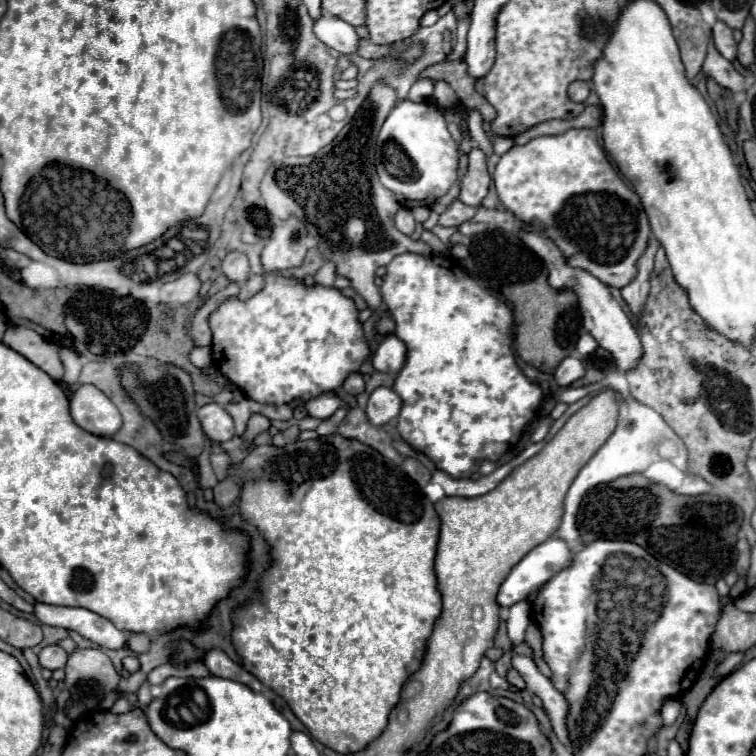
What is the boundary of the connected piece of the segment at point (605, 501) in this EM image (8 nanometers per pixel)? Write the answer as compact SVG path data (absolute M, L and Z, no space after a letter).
M633 474L591 488L579 506L577 528L583 544L593 540L629 540L685 576L715 584L737 560L735 542L741 520L741 508L715 494L679 496L641 474Z

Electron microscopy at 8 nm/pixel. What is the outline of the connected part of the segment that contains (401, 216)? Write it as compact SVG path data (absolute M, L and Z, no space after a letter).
M399 208L399 212L395 214L395 226L399 232L403 232L407 236L415 230L415 220L413 220L409 208Z

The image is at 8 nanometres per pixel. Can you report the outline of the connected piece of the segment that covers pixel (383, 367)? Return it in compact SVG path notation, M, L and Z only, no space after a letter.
M395 334L385 336L383 342L377 346L371 362L373 368L379 372L399 372L405 362L405 344Z

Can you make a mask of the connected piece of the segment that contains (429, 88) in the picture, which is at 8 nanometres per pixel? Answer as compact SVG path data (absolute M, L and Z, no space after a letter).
M417 78L409 90L409 100L413 102L429 102L433 98L435 82L431 78Z

